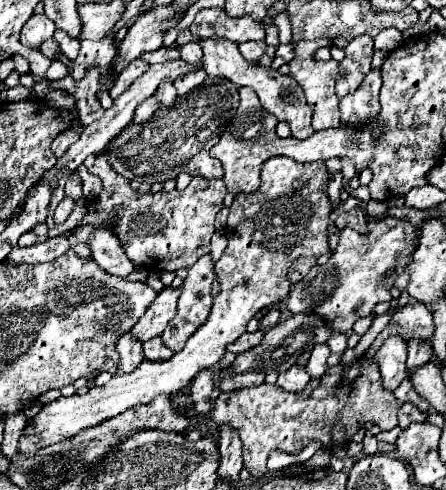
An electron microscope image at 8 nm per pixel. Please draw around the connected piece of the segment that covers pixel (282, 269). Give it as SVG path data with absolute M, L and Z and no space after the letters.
M270 158L262 166L262 184L256 194L250 196L236 196L232 206L230 206L230 216L228 216L228 228L226 228L226 238L228 238L228 248L224 256L216 262L216 274L222 284L222 292L214 298L212 312L208 320L190 336L182 352L176 352L172 360L160 362L160 364L150 364L142 362L136 370L128 374L114 374L110 382L102 388L94 386L86 394L74 394L70 398L58 398L54 402L48 402L42 406L42 410L28 422L24 428L24 434L20 436L18 442L18 452L24 456L32 456L36 450L46 448L54 442L66 440L74 436L76 432L82 432L90 426L102 424L108 418L114 418L132 406L138 404L148 404L160 394L176 394L178 390L188 388L192 382L192 376L200 368L210 368L218 364L218 360L226 354L226 344L232 340L238 340L246 332L246 324L262 310L262 308L272 308L278 306L280 302L286 300L290 292L288 284L288 268L290 264L300 258L300 256L326 256L330 254L328 248L328 224L330 224L330 204L328 204L328 170L322 160L310 162L310 164L300 164L294 162L292 158Z

